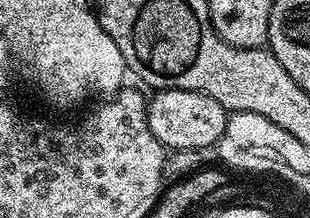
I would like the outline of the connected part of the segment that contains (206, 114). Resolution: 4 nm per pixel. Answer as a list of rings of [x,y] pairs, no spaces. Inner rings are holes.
[[[162,89],[151,95],[153,97],[147,98],[148,122],[154,137],[164,144],[165,150],[211,150],[226,131],[229,110],[224,109],[218,99],[210,99],[210,95],[181,89]]]

